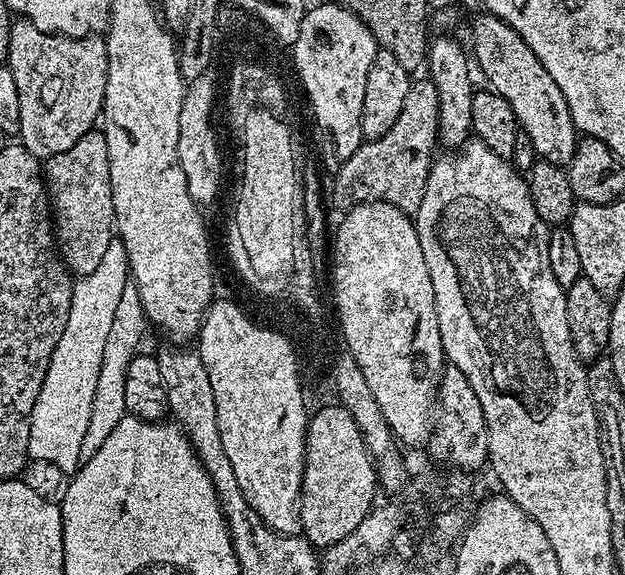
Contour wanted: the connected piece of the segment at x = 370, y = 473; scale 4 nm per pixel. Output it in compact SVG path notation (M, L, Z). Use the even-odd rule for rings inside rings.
M341 405L322 407L306 424L306 472L302 478L301 534L315 549L344 541L375 506L378 474L364 445L364 437Z

